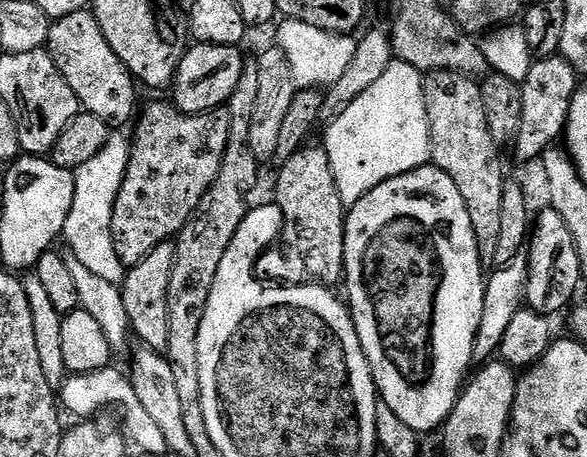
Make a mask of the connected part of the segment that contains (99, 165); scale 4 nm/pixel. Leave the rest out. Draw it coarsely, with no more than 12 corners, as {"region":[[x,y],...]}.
{"region":[[113,134],[74,169],[63,227],[70,255],[122,285],[113,206],[129,166],[128,137]]}

